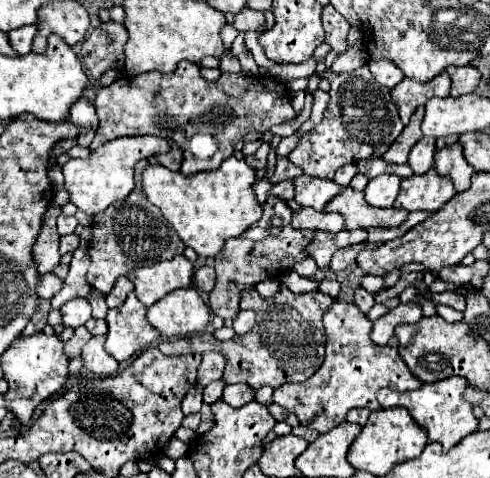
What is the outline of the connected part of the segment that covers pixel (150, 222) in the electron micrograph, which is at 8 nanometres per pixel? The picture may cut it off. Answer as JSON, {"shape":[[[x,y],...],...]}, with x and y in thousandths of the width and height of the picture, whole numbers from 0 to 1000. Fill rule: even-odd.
{"shape":[[[298,331],[278,343],[273,351],[278,393],[253,423],[237,423],[220,439],[212,439],[212,448],[192,452],[188,498],[180,515],[180,531],[184,531],[180,594],[208,615],[220,615],[229,607],[241,577],[257,577],[269,565],[290,561],[290,556],[310,556],[318,548],[347,544],[371,531],[380,519],[376,506],[355,485],[355,477],[335,460],[331,444],[318,431],[310,431],[290,406],[286,368],[298,347],[302,347]]]}

